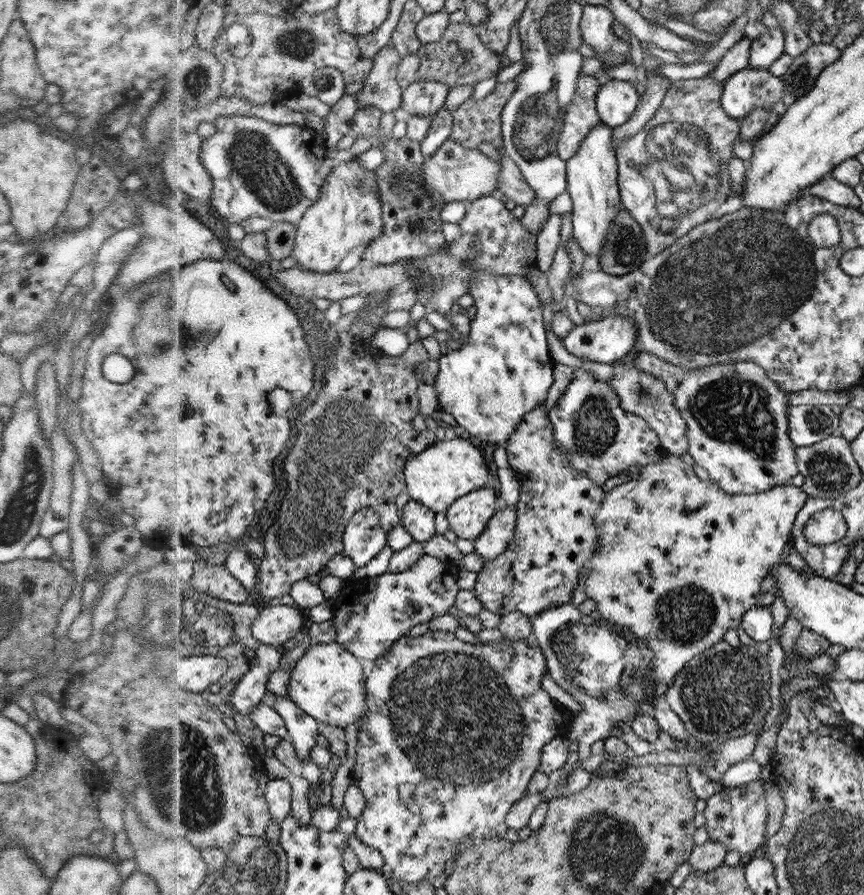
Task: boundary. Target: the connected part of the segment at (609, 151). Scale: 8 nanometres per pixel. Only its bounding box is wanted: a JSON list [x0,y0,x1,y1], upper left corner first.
[567,122,621,258]

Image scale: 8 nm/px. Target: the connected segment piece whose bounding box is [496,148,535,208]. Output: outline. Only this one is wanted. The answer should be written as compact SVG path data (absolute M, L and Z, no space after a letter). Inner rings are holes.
M504 148L499 150L501 155L501 171L498 177L497 194L502 194L516 202L517 206L526 208L535 201L534 190L521 175L519 166L507 155Z

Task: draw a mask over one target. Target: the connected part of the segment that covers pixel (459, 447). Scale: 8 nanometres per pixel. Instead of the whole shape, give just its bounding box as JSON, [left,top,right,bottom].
[407,438,488,512]

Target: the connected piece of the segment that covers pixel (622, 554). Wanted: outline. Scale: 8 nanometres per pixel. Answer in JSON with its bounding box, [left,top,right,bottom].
[580,455,809,717]

